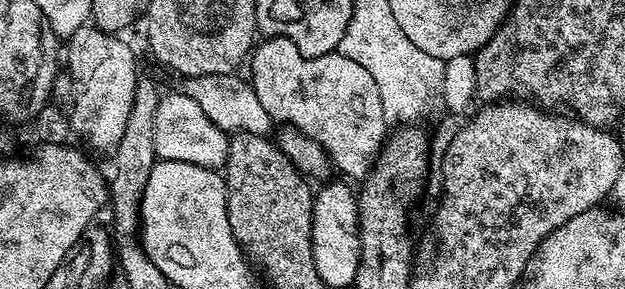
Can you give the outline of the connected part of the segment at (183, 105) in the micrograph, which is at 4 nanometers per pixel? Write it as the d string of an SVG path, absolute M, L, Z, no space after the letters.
M183 92L161 95L153 126L153 148L157 159L190 162L191 165L218 170L228 161L230 144L229 135L214 126L198 102Z

